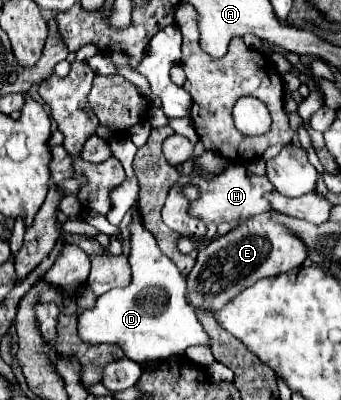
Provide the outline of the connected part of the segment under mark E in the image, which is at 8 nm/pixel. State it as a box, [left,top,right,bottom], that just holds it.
[188,213,308,311]

